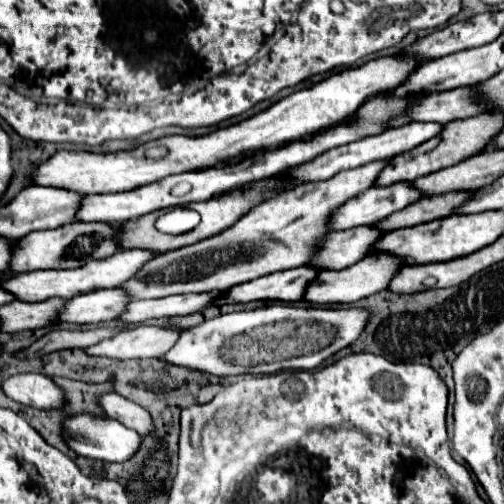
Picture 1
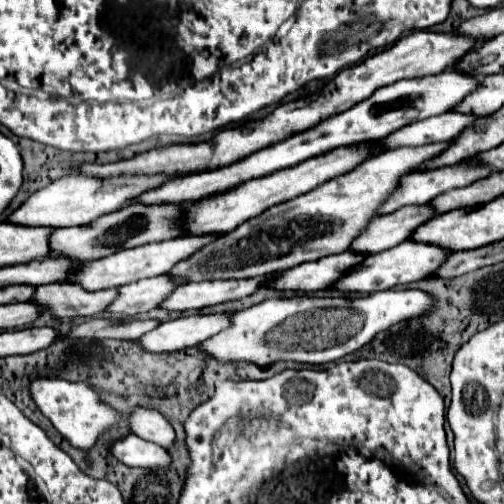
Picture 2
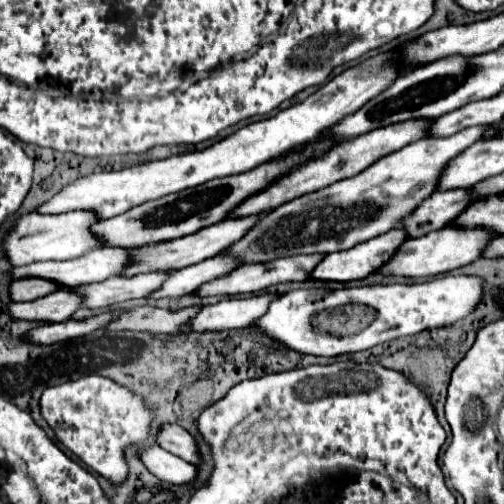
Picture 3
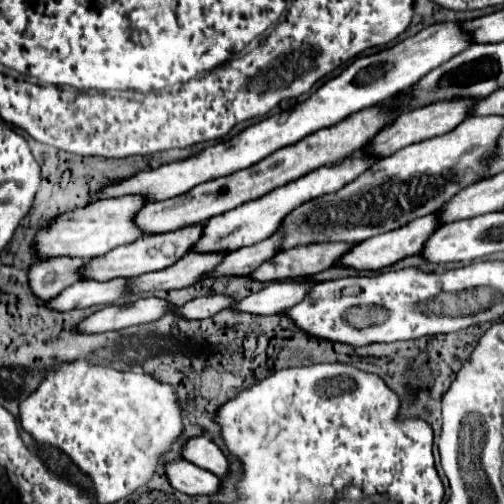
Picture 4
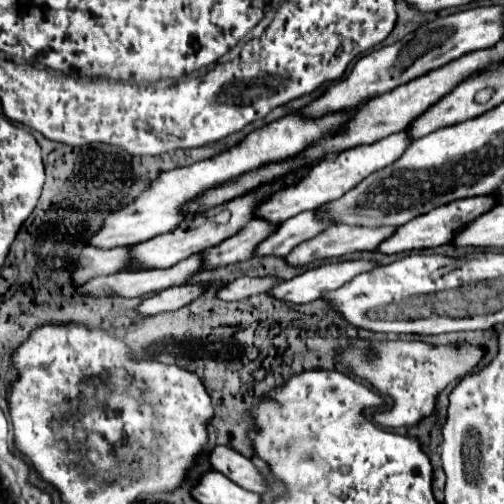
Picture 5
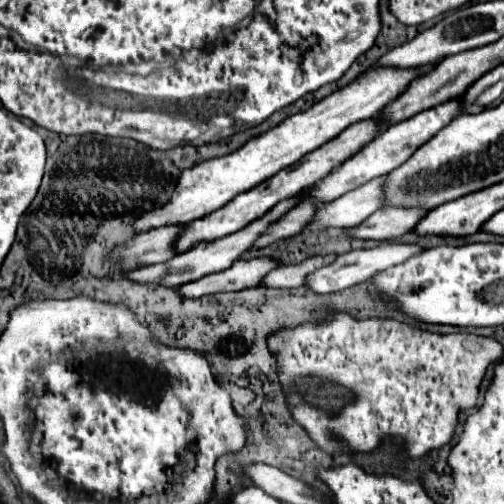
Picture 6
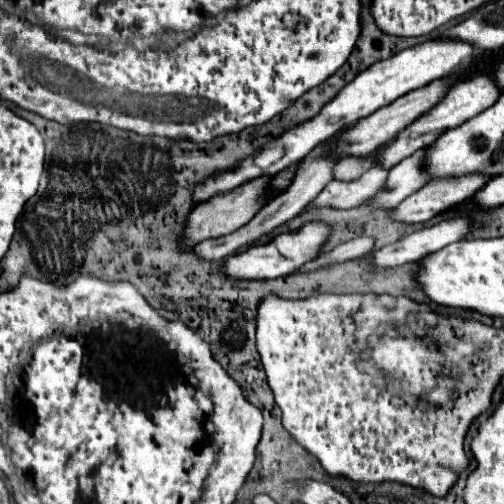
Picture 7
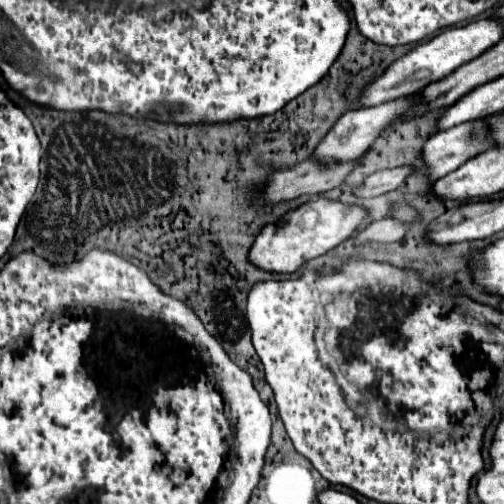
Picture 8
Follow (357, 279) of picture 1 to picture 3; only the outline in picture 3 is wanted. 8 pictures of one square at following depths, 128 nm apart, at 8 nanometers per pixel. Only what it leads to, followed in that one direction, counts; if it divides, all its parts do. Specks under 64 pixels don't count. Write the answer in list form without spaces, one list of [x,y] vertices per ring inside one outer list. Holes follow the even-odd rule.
[[[452,226],[440,228],[426,236],[404,240],[404,246],[400,246],[394,252],[394,256],[386,264],[382,264],[376,272],[382,276],[400,276],[400,278],[426,278],[426,276],[446,274],[454,268],[460,268],[460,266],[466,266],[466,264],[478,260],[482,250],[486,248],[486,244],[494,238],[496,236],[492,236],[490,232],[484,232],[482,228],[476,228],[476,230],[452,228]]]

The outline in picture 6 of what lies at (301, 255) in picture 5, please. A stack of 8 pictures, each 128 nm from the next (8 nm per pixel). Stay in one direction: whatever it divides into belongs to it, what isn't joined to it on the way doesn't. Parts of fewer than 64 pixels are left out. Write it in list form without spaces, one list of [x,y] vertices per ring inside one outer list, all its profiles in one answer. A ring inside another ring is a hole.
[[[386,208],[376,210],[368,220],[362,224],[348,228],[346,238],[358,238],[358,240],[378,240],[378,242],[390,242],[398,240],[402,234],[410,232],[420,218],[424,218],[424,210],[418,208]]]

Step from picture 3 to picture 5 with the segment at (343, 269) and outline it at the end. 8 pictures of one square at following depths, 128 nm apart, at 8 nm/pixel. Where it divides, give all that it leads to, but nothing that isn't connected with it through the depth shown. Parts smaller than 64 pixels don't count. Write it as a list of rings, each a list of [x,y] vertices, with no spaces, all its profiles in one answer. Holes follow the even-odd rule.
[[[474,196],[474,198],[468,198],[468,200],[456,200],[452,204],[444,204],[440,208],[434,208],[432,212],[428,212],[424,216],[418,216],[416,220],[410,220],[408,224],[400,226],[390,236],[390,240],[380,242],[376,252],[390,256],[390,254],[400,254],[400,252],[410,252],[410,250],[424,250],[424,248],[436,248],[436,246],[448,244],[452,240],[452,236],[462,226],[466,226],[468,222],[478,218],[480,214],[488,212],[492,206],[496,206],[496,198],[494,196]]]

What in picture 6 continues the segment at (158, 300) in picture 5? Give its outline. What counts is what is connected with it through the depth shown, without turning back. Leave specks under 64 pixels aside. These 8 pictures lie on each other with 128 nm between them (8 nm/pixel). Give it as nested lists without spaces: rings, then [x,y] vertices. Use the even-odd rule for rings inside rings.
[[[254,258],[254,260],[236,260],[230,268],[222,272],[208,274],[200,280],[186,282],[178,288],[178,294],[184,298],[200,298],[218,292],[236,292],[244,288],[256,286],[270,270],[278,268],[276,260],[270,258]]]

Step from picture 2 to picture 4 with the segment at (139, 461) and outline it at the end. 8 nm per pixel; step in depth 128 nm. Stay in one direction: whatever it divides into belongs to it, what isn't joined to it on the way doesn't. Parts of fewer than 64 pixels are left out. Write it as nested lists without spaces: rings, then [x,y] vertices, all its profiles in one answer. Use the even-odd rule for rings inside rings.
[[[184,458],[166,462],[164,472],[166,472],[172,488],[176,488],[184,494],[190,494],[190,496],[214,494],[220,486],[218,476],[214,476],[212,472],[208,472],[200,466],[194,466],[192,462],[188,462]]]

